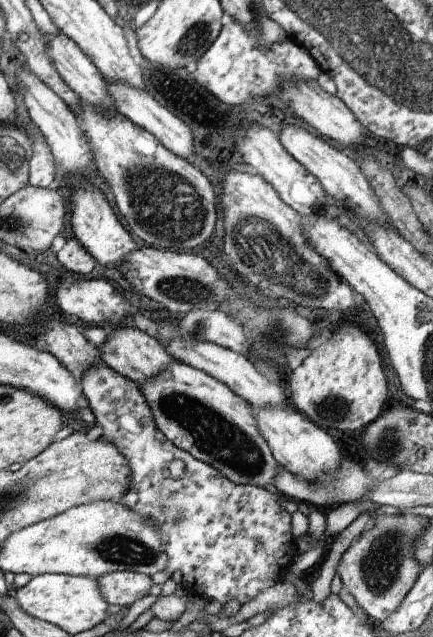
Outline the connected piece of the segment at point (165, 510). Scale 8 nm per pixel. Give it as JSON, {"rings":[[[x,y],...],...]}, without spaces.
{"rings":[[[105,362],[95,364],[89,368],[80,379],[84,396],[90,402],[90,407],[93,410],[97,425],[103,428],[102,437],[107,441],[113,442],[130,461],[130,470],[132,471],[131,485],[128,491],[121,497],[120,503],[127,506],[129,509],[135,510],[146,518],[151,518],[154,521],[156,530],[160,533],[163,541],[163,549],[168,553],[168,564],[166,571],[177,581],[181,581],[186,589],[199,596],[202,596],[206,601],[219,601],[221,605],[225,605],[230,601],[238,601],[241,605],[251,601],[258,593],[266,590],[273,585],[283,585],[287,581],[287,573],[291,573],[291,566],[295,563],[295,558],[300,556],[299,540],[295,537],[295,513],[288,513],[287,509],[283,509],[283,501],[287,497],[283,497],[281,493],[275,495],[271,493],[271,489],[259,487],[259,485],[236,484],[228,477],[225,477],[218,469],[212,465],[207,465],[206,462],[199,461],[190,453],[179,449],[158,428],[150,405],[147,405],[146,398],[143,397],[142,390],[129,378],[123,377],[119,372],[111,369]]]}

